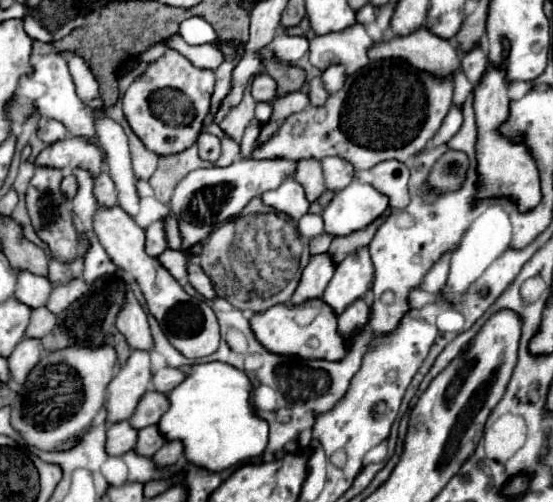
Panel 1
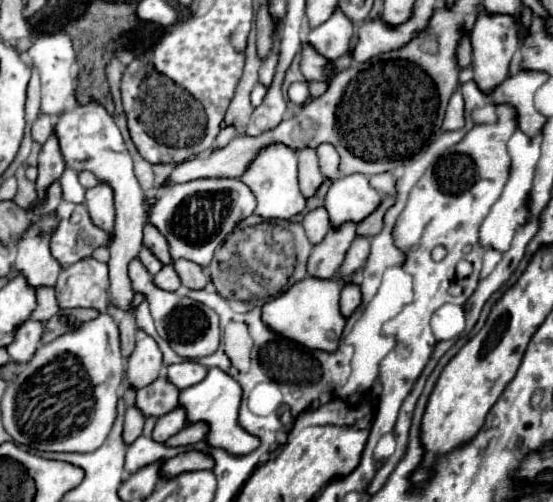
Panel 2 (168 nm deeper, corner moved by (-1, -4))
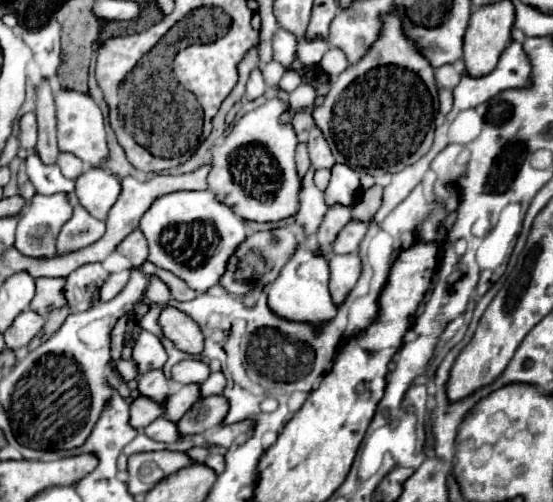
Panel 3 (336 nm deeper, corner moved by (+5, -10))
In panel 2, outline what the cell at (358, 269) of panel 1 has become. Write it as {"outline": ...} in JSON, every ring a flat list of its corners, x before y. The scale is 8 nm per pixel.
{"outline":[[355,237,351,247,347,249,341,271,347,275,353,275,367,261,367,253,369,253,369,237]]}

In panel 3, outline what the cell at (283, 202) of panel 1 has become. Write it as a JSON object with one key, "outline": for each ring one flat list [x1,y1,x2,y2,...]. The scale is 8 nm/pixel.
{"outline":[[279,99,267,101,259,109,241,117,241,121,231,129,225,143,213,147,213,151,211,151,213,171,209,173,209,179,207,179,209,189,217,195,219,201,233,207,233,211,247,221,257,221,257,223,281,221,281,219,287,219,297,213,297,201,299,201,299,177,295,171,297,137,295,137,295,131,291,125,279,123,279,115,287,109,289,109,287,103,283,103]]}

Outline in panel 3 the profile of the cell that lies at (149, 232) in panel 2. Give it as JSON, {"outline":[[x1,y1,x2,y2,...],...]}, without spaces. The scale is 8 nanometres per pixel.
{"outline":[[135,229,131,235,127,235,127,237,119,243,117,251,119,251,121,255,125,255,125,257,131,261,133,267,141,267,141,265,147,261,147,255,149,255,147,239,145,239,145,235,143,235,139,229]]}

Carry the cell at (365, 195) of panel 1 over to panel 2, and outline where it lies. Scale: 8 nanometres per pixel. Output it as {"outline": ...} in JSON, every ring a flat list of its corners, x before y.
{"outline":[[353,173,333,181,325,197,325,207,329,211,331,225,341,225,343,221,359,223,375,211,379,201,381,193,369,185,369,179,361,173]]}

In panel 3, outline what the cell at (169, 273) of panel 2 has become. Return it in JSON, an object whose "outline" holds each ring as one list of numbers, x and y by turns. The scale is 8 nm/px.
{"outline":[[155,275,151,277,151,283,145,291,145,297,149,303,157,303,157,305,163,305,171,299,171,291,169,287,165,287,165,283,161,283,161,279,157,279]]}

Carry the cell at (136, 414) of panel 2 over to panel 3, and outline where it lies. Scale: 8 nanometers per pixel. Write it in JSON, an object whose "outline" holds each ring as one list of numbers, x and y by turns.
{"outline":[[137,397,131,403,131,417,129,423,133,429,141,431,143,427,147,427,151,421,155,421,159,415,163,415,163,407,159,407,155,401,147,399,147,397]]}

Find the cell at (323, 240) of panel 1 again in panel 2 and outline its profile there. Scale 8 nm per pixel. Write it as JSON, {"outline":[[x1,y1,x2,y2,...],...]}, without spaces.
{"outline":[[317,207,313,211,309,211,305,217,303,217,303,227,305,227,305,233,309,237,309,241,313,245,317,245,325,235,327,235,327,229,329,229,329,215,327,215,327,209,325,207]]}

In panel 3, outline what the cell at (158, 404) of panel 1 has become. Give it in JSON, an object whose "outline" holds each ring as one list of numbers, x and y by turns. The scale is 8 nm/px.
{"outline":[[161,369,147,371,139,377,139,395,165,405,165,401,169,399,169,381,165,379]]}

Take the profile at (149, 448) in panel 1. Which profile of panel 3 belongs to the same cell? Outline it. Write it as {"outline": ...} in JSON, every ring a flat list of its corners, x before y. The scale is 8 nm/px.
{"outline":[[183,385,175,395,169,397,163,417,173,419,173,423,177,423,197,399,199,399,199,385]]}

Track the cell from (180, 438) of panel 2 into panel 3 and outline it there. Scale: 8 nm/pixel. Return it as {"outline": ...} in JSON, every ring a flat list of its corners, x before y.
{"outline":[[223,395,199,399,177,423,177,431,181,431,181,437,201,435,213,427,219,427,219,423,227,415,227,409,229,405]]}

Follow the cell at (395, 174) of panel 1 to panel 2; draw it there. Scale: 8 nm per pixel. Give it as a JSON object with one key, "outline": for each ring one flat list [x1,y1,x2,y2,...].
{"outline":[[379,173,379,175,371,175,369,183,381,193,381,195,395,195,395,179,391,177,391,173]]}

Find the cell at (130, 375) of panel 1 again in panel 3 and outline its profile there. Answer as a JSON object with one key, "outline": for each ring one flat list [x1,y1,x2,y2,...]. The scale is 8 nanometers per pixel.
{"outline":[[141,331,139,337,135,339,131,357,133,357,133,363,137,365,139,373,145,373,151,369,161,369,165,365,167,353,155,335]]}

